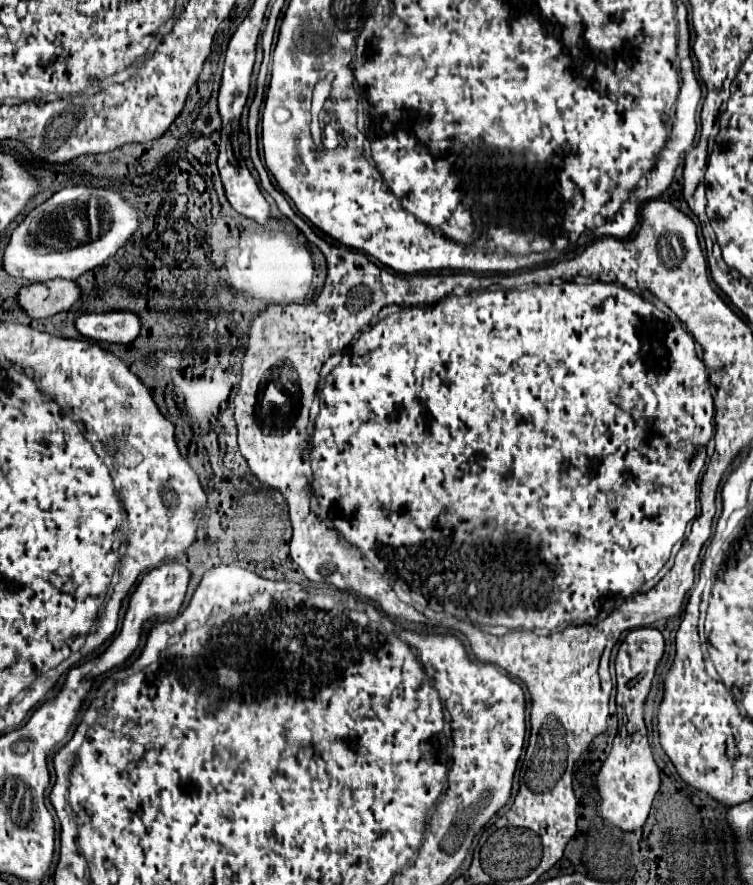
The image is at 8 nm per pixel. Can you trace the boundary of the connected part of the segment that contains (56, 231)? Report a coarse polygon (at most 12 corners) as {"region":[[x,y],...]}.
{"region":[[70,185],[12,231],[4,269],[78,279],[138,227],[118,191]]}

